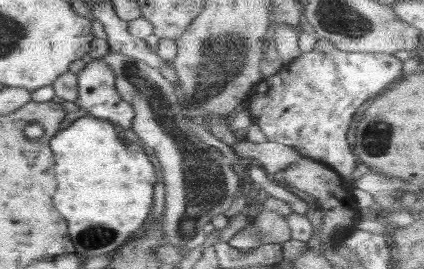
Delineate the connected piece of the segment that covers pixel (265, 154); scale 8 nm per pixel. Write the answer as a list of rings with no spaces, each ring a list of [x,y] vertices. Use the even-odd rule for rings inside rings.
[[[240,137],[237,143],[233,143],[230,147],[240,158],[254,159],[259,162],[271,178],[279,177],[283,169],[302,159],[295,148],[275,141],[254,143]]]

